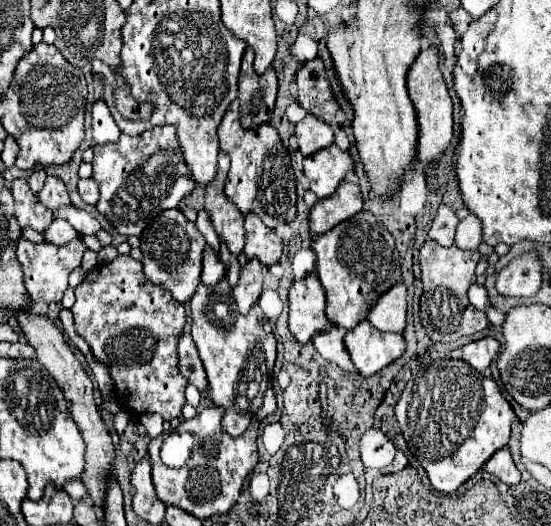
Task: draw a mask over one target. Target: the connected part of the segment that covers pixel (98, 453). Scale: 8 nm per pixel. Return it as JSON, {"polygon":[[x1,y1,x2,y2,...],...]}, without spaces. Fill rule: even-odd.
{"polygon":[[28,311,28,313,20,313,18,321,22,325,22,333,24,333,26,341,34,347,40,365,44,365,48,369,48,373,56,379,56,383,60,385,64,397,70,403,72,419,76,421,76,425,78,425,82,437,86,441,86,467,84,467,84,475,80,479,86,485,88,497,94,503,94,507,100,507,100,497,104,497,104,473,114,473,116,453,114,453,110,433,106,431,106,425,104,425,104,421,100,417,100,411,96,409,94,395,92,395,92,381,86,375,86,371,82,369,80,361,72,353,72,349,66,345,60,329,48,317]]}

